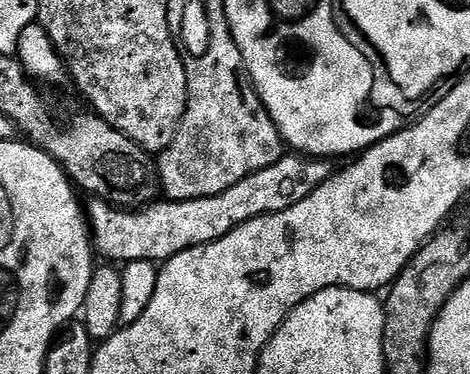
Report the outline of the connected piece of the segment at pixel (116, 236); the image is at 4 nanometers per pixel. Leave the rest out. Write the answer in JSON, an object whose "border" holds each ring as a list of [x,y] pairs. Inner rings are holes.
{"border":[[[285,154],[278,162],[274,162],[274,166],[266,166],[266,170],[258,170],[242,178],[242,182],[230,186],[230,190],[222,194],[214,194],[210,198],[157,202],[135,210],[117,208],[105,200],[89,199],[86,219],[95,251],[99,255],[101,252],[108,262],[166,261],[194,246],[220,240],[230,234],[230,230],[254,218],[298,206],[298,202],[310,198],[310,194],[314,194],[322,182],[332,177],[332,164],[333,161],[328,158]]]}

